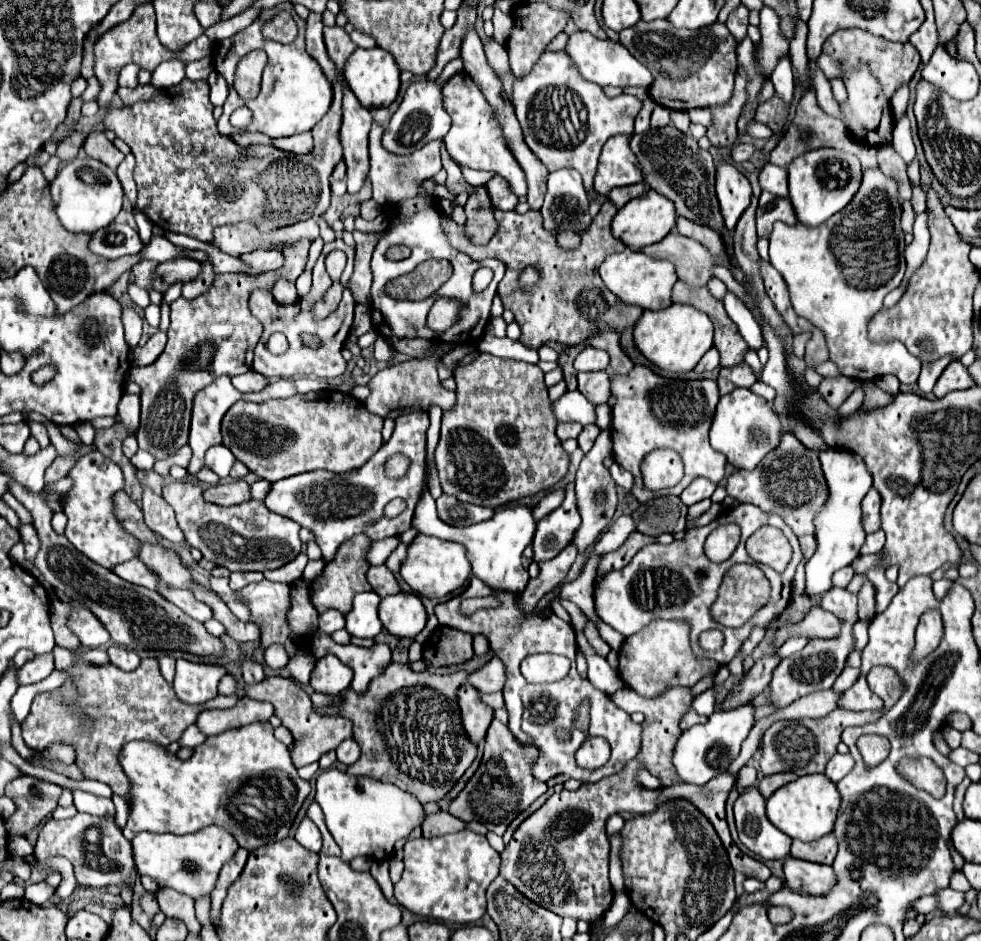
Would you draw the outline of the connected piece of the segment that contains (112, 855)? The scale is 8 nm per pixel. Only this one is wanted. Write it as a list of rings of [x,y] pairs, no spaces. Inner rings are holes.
[[[76,814],[68,820],[54,820],[50,818],[40,834],[38,842],[34,846],[36,860],[48,860],[52,856],[64,856],[72,862],[74,874],[80,886],[94,886],[94,888],[106,888],[106,886],[134,886],[136,882],[136,862],[134,862],[134,850],[128,840],[124,840],[122,830],[116,826],[114,816],[92,816],[92,814]],[[90,828],[100,830],[100,842],[90,844],[86,840],[86,832]]]

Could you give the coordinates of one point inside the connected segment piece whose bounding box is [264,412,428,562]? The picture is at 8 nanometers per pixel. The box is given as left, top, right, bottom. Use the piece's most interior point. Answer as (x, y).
(334, 507)

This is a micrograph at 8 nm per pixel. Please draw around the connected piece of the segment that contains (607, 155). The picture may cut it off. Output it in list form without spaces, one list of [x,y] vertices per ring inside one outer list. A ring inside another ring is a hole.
[[[616,134],[608,138],[600,154],[600,164],[594,178],[594,190],[598,194],[606,194],[612,188],[630,186],[642,180],[644,180],[642,168],[634,152],[630,150],[630,136]]]

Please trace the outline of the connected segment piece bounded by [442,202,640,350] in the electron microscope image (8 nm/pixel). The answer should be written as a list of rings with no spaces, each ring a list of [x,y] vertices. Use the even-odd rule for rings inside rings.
[[[604,202],[598,216],[592,220],[592,224],[580,234],[580,244],[574,250],[564,250],[556,242],[556,234],[544,228],[542,216],[538,210],[528,210],[526,214],[518,212],[500,212],[494,210],[498,220],[498,232],[486,246],[472,244],[464,226],[456,224],[449,216],[442,214],[444,231],[448,232],[452,246],[472,256],[472,260],[484,260],[484,258],[500,258],[506,264],[506,276],[498,284],[498,294],[502,298],[504,308],[514,312],[516,322],[520,324],[522,336],[520,342],[528,348],[538,350],[548,340],[576,346],[576,344],[588,344],[586,340],[596,332],[622,332],[628,326],[634,326],[640,314],[640,308],[634,308],[630,304],[624,304],[620,298],[616,298],[604,282],[598,276],[600,262],[612,254],[612,252],[624,252],[626,244],[612,236],[610,224],[616,216],[616,206],[612,202]],[[534,264],[540,266],[542,280],[532,288],[532,292],[520,292],[518,288],[518,274],[524,266]]]

